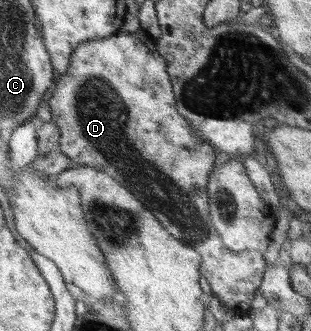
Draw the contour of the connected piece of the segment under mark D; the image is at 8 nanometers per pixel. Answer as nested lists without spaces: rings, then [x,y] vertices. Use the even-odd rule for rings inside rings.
[[[140,28],[136,32],[119,32],[77,45],[71,54],[69,69],[48,94],[51,121],[57,123],[60,130],[60,151],[78,165],[102,170],[133,193],[169,234],[201,255],[200,276],[207,279],[222,306],[240,309],[243,315],[249,315],[253,296],[267,268],[263,252],[229,250],[212,225],[206,189],[217,151],[177,112],[167,63],[157,53],[156,39]]]

